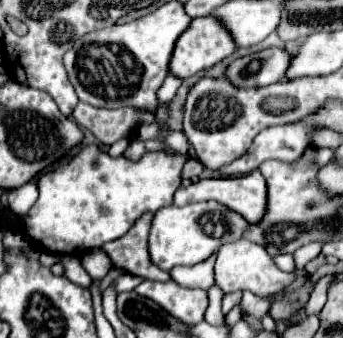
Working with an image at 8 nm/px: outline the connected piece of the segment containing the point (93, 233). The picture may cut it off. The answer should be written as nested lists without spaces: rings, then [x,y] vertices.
[[[82,145],[74,159],[64,161],[64,167],[38,177],[40,197],[28,215],[20,215],[16,227],[24,227],[32,243],[60,255],[100,249],[104,243],[126,235],[146,211],[156,213],[172,205],[172,195],[180,187],[180,171],[186,161],[180,153],[146,153],[134,163],[124,157],[112,159],[96,145]]]

